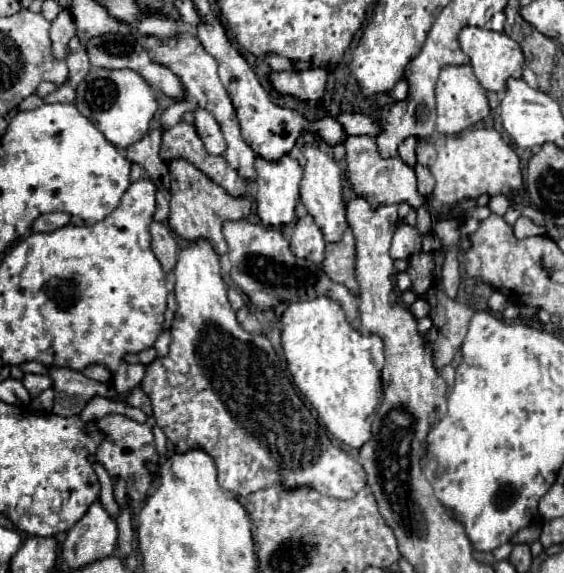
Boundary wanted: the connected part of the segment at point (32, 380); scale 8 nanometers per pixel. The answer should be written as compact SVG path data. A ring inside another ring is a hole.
M25 375L23 377L23 385L31 393L31 397L39 397L41 391L51 387L51 381L49 381L47 375Z

